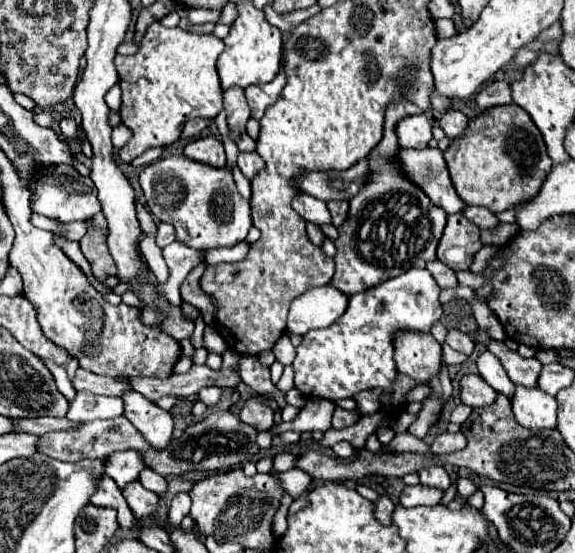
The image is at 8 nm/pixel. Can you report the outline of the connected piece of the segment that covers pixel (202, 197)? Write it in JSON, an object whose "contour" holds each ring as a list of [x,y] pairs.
{"contour":[[[171,154],[143,168],[141,188],[151,214],[173,224],[177,240],[195,250],[235,246],[253,226],[249,202],[239,194],[233,174],[227,168],[213,168],[187,156]]]}

